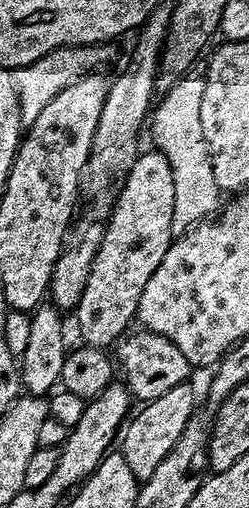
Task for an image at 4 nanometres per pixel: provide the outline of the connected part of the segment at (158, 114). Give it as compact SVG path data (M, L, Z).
M187 73L157 100L152 111L152 122L148 131L154 134L153 146L168 157L172 165L172 181L176 185L176 205L172 205L172 229L175 236L180 236L191 227L211 218L219 210L220 192L216 185L216 173L212 173L212 157L208 153L208 141L204 141L204 128L200 125L200 101L204 98L204 78L201 74Z

